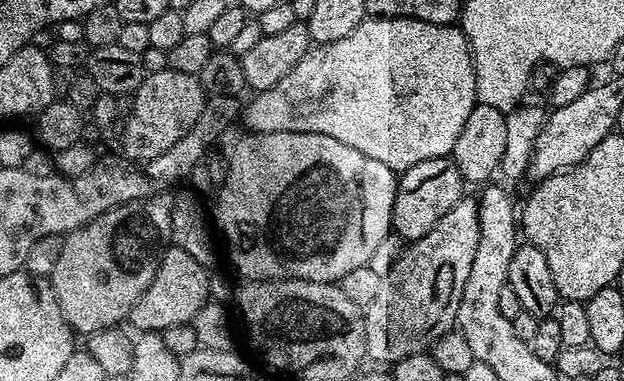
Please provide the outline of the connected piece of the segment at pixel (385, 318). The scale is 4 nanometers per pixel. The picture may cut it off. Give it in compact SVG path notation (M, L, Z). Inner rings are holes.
M469 195L462 197L459 203L455 203L455 207L451 207L451 211L447 211L447 215L443 215L443 219L439 219L439 223L434 229L427 231L427 235L423 235L417 241L412 242L412 244L406 248L405 252L402 253L396 261L392 262L391 268L387 273L385 290L371 302L365 313L365 330L367 331L367 347L365 351L370 358L374 357L377 361L396 363L416 353L424 353L430 347L436 346L437 342L440 341L442 335L447 332L448 329L454 328L454 326L458 324L457 316L461 313L461 305L464 306L466 304L465 289L469 286L471 267L475 263L477 248L481 243L481 206L476 200L472 201L471 197L472 196Z

